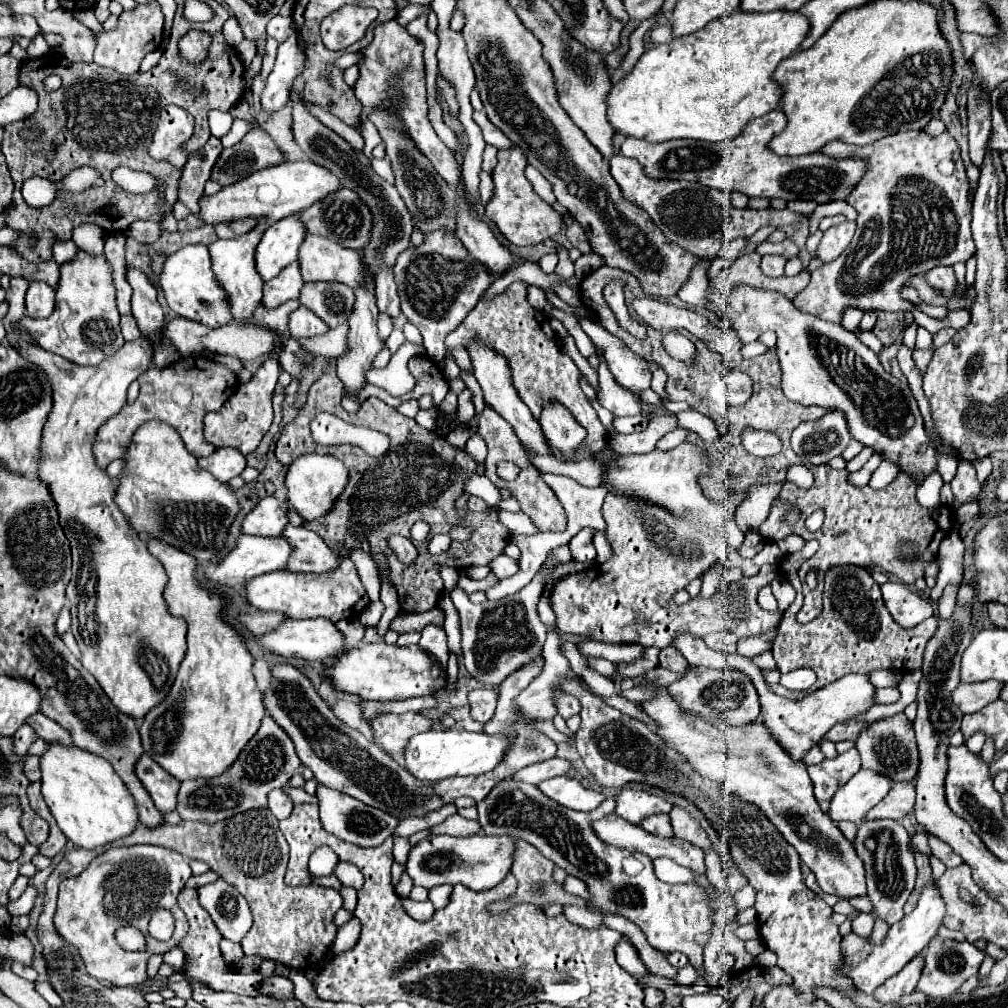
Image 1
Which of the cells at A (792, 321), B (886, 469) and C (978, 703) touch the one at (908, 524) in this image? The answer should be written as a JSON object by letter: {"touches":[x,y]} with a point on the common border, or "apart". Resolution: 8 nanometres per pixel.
{"A":{"touches":[911,474]},"B":{"touches":[884,486]},"C":"apart"}

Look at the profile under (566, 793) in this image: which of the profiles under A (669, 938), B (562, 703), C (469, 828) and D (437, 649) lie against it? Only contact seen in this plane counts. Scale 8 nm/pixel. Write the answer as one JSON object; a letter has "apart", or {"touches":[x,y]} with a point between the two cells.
{"A":{"touches":[566,806]},"B":"apart","C":"apart","D":"apart"}

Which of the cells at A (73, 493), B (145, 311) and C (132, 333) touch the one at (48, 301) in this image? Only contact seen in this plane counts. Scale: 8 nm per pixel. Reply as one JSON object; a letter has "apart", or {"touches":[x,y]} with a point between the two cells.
{"A":{"touches":[24,298]},"B":"apart","C":"apart"}

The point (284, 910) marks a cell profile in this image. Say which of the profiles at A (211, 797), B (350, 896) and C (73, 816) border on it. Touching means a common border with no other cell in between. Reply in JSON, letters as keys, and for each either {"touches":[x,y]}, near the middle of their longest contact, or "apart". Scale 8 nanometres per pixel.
{"A":{"touches":[225,818]},"B":{"touches":[342,898]},"C":{"touches":[132,831]}}

